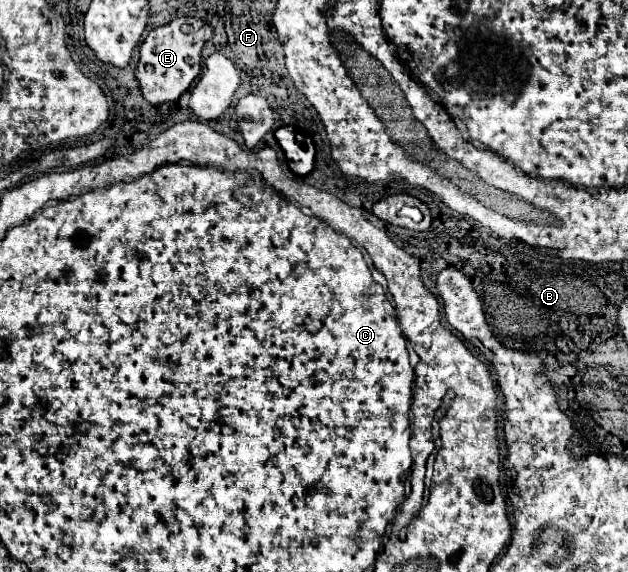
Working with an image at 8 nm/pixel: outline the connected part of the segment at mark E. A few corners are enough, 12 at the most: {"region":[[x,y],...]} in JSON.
{"region":[[175,18],[141,44],[135,78],[151,106],[201,70],[211,26]]}

